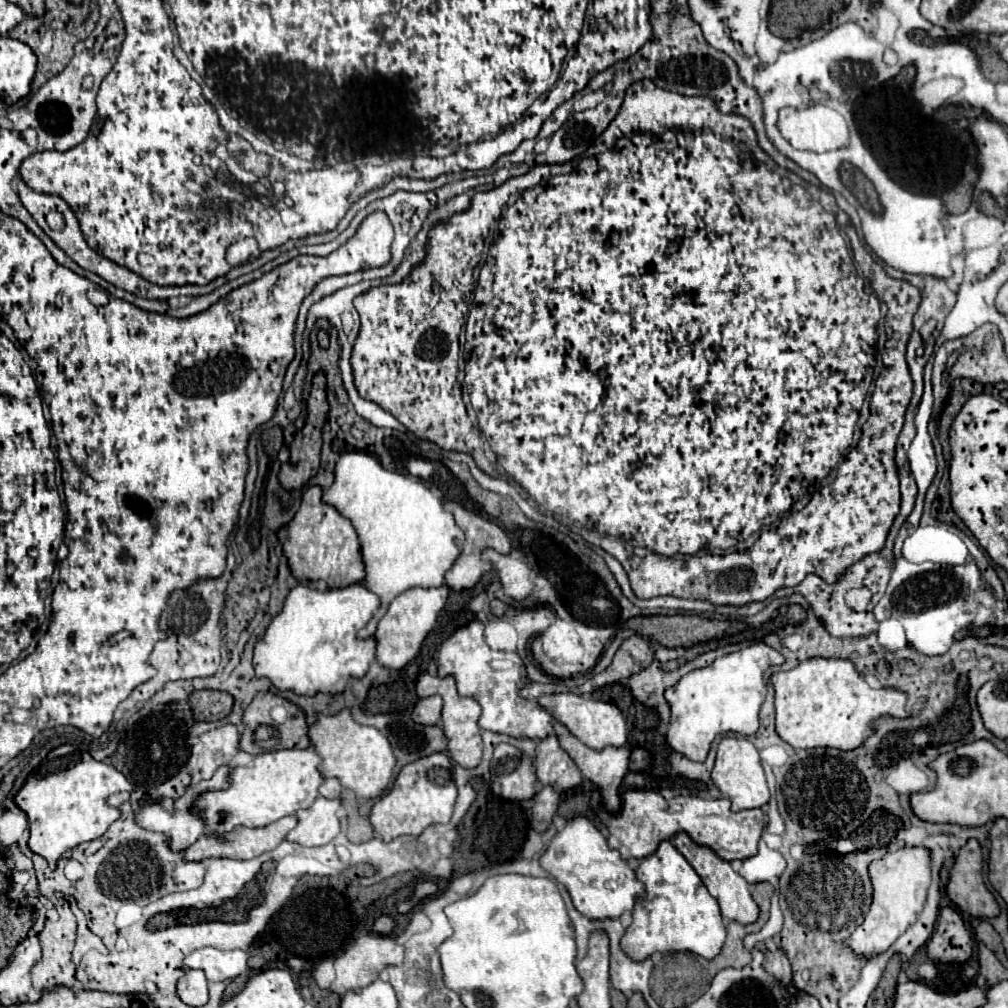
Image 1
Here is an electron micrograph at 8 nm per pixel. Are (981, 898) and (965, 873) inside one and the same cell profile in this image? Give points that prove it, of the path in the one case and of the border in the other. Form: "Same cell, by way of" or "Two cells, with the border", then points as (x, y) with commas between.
Same cell, by way of (977, 886)

